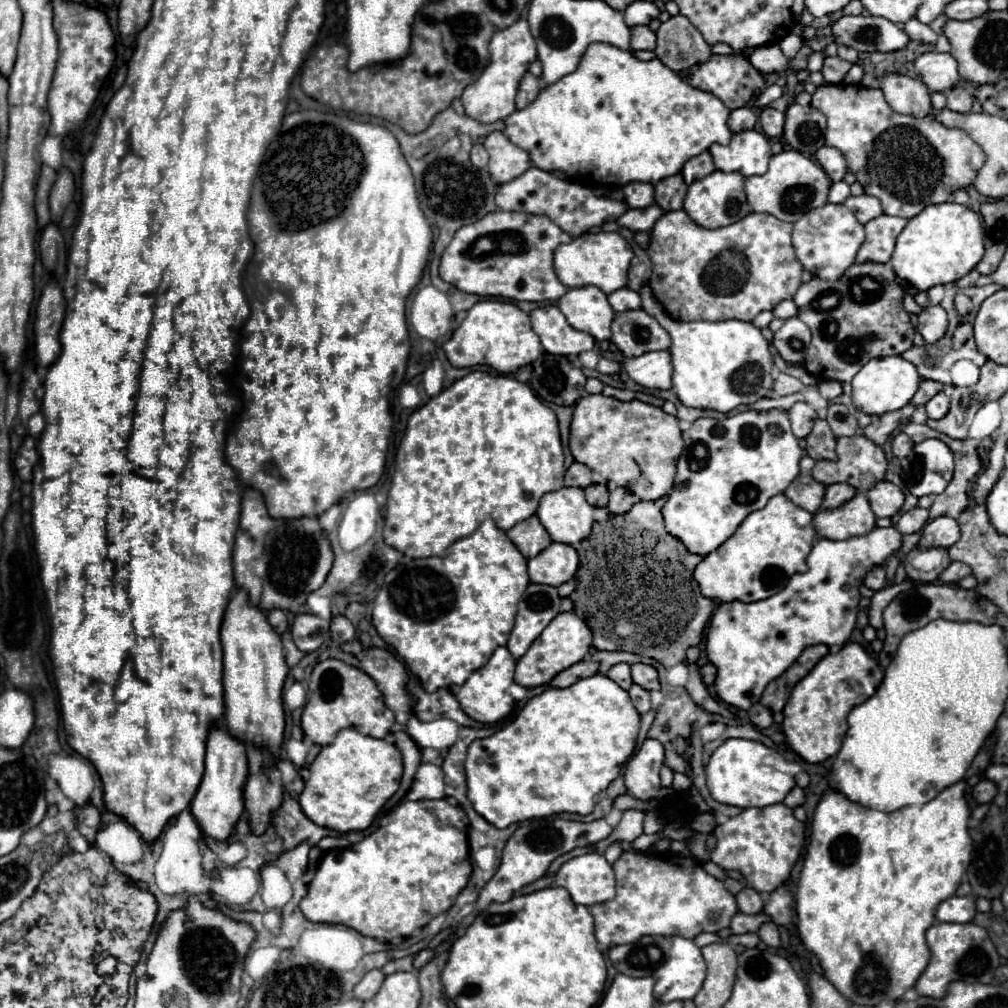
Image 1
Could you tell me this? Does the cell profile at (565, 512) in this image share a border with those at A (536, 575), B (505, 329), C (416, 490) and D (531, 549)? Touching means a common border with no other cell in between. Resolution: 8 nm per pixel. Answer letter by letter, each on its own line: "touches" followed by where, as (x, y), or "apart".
A: touches (565, 543)
B: apart
C: touches (543, 495)
D: touches (544, 527)

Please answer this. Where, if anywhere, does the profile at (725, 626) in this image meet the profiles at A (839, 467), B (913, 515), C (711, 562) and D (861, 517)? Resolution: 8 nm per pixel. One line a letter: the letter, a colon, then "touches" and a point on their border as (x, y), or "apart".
A: apart
B: touches (897, 529)
C: touches (782, 588)
D: touches (848, 538)

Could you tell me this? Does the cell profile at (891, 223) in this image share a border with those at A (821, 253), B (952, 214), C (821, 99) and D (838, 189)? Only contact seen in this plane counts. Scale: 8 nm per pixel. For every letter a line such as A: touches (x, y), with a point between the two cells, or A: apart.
A: touches (862, 243)
B: touches (896, 240)
C: touches (896, 215)
D: apart

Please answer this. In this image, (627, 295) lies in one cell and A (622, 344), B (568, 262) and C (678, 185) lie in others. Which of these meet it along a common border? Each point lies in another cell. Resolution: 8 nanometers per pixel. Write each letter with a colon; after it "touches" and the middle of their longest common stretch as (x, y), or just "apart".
A: touches (628, 309)
B: touches (617, 289)
C: apart

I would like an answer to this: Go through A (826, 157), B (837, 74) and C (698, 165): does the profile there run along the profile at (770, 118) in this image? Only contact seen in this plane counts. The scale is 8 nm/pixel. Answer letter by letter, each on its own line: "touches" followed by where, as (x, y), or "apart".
A: apart
B: apart
C: apart

